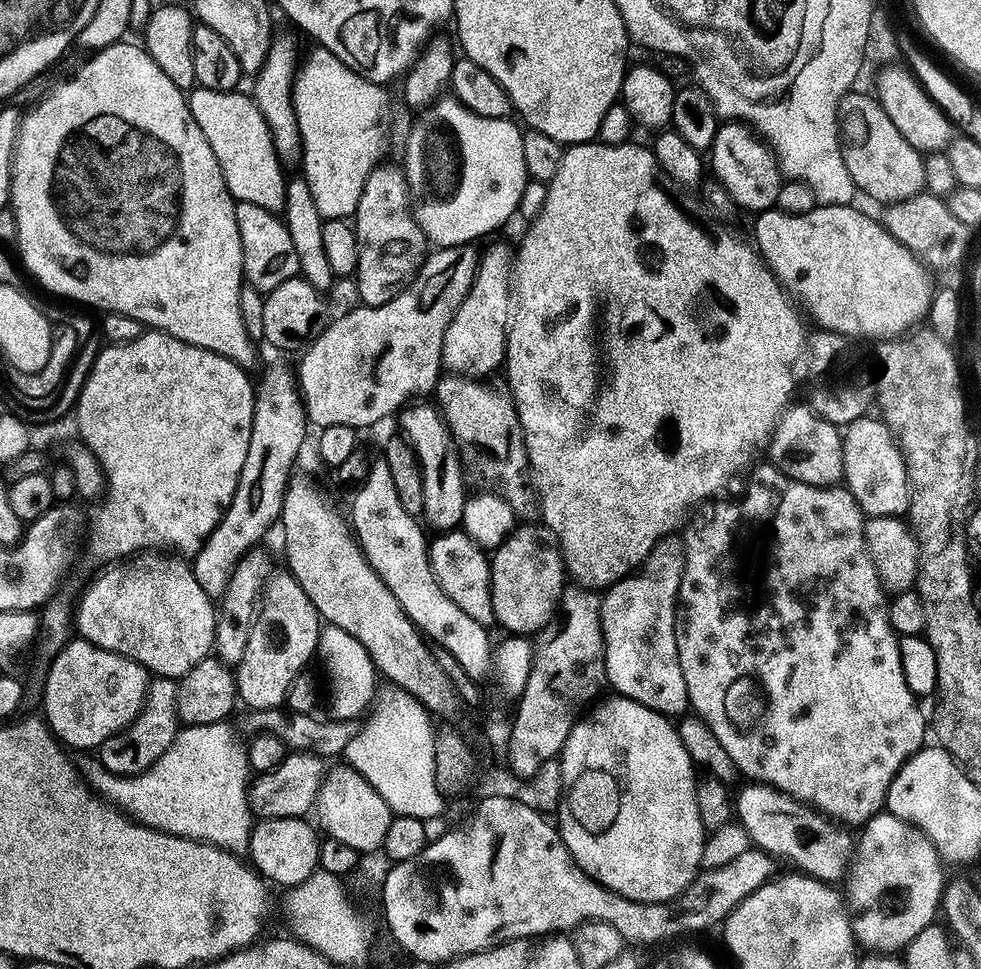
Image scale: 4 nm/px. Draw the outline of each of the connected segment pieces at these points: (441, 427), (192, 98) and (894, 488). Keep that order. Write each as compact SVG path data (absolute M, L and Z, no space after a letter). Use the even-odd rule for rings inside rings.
M416 402L405 407L399 413L398 421L400 420L401 426L404 427L403 435L416 451L416 458L420 462L420 473L424 478L423 519L426 524L428 519L429 529L438 528L436 530L441 533L447 533L461 527L464 507L470 496L467 491L464 492L464 468L460 464L460 456L456 452L456 444L452 440L448 423L440 415L440 409L435 403L420 403L424 402Z
M195 87L188 96L191 114L210 142L222 170L225 186L235 201L252 202L256 206L262 206L266 210L280 214L283 213L285 206L285 186L288 181L282 172L284 166L273 146L272 135L269 127L266 126L265 119L262 118L261 111L258 110L255 101L249 95L247 97L242 93L238 90L224 92Z
M869 414L847 425L842 435L843 483L864 511L865 517L903 517L908 511L908 503L912 501L912 493L908 491L908 475L900 445L891 430L883 420Z

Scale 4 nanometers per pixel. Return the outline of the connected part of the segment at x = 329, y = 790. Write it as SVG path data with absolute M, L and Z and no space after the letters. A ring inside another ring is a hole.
M340 762L337 768L327 769L316 796L315 811L320 812L319 827L324 827L328 836L338 838L338 842L347 842L361 854L379 853L383 849L394 815L382 794L378 794L378 790L347 762Z

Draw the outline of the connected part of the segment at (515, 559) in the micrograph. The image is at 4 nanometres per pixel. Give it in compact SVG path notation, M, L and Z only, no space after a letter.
M524 522L490 556L494 616L512 634L536 634L557 615L566 591L560 541L540 522Z

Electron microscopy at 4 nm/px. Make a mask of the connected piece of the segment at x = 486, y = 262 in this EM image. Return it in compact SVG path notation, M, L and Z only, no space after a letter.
M496 244L489 252L480 257L480 269L472 283L470 294L458 306L450 326L446 330L446 338L442 342L443 367L449 373L473 378L488 378L496 367L504 364L504 351L508 348L508 329L510 327L510 309L514 300L510 293L514 288L514 252L504 244Z

